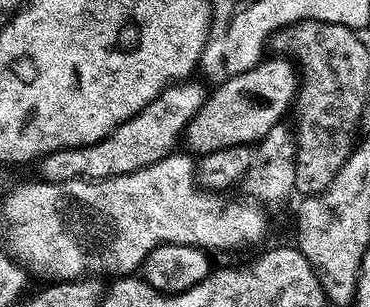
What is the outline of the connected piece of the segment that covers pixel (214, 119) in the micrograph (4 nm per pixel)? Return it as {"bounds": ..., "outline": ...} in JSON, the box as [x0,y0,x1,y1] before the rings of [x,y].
{"bounds":[181,57,298,157],"outline":[[[283,57],[263,59],[247,72],[230,77],[229,80],[220,82],[215,91],[208,94],[197,115],[190,120],[183,130],[181,138],[182,150],[193,157],[211,154],[213,151],[228,149],[231,146],[250,146],[258,143],[261,138],[269,133],[275,125],[280,124],[283,115],[290,110],[298,93],[298,70],[294,64]]]}

